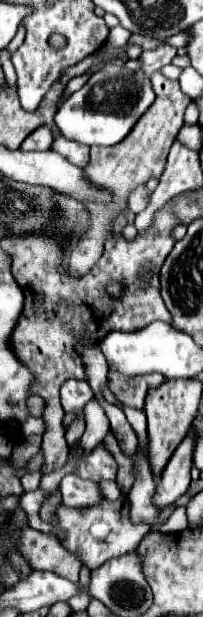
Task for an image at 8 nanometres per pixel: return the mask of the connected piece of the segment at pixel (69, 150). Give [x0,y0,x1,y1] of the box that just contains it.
[52,138,88,168]

